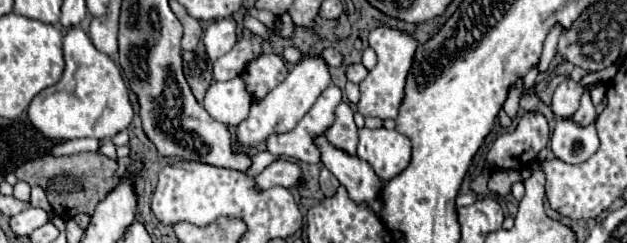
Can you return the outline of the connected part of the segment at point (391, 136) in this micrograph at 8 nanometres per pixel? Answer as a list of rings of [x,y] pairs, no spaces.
[[[363,127],[359,129],[359,143],[357,157],[367,161],[383,181],[397,177],[411,161],[411,141],[395,129]]]

